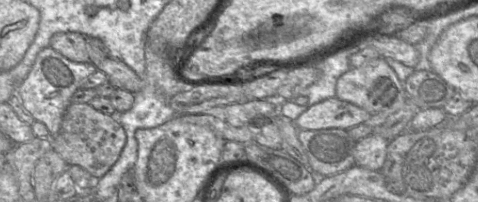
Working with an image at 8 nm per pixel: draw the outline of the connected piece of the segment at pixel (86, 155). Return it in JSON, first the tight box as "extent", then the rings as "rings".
{"extent":[50,103,126,178],"rings":[[[71,103],[56,135],[50,135],[52,149],[70,165],[77,165],[100,178],[115,164],[126,143],[124,128],[111,115],[94,109],[89,103]]]}

